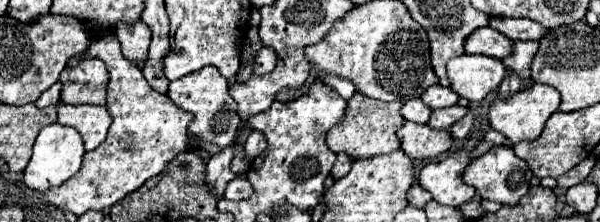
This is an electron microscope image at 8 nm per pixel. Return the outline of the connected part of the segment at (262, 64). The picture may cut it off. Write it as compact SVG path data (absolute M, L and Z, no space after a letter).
M262 46L258 52L256 52L256 58L254 58L254 75L263 75L272 72L274 66L276 66L276 52L272 48L266 48Z

